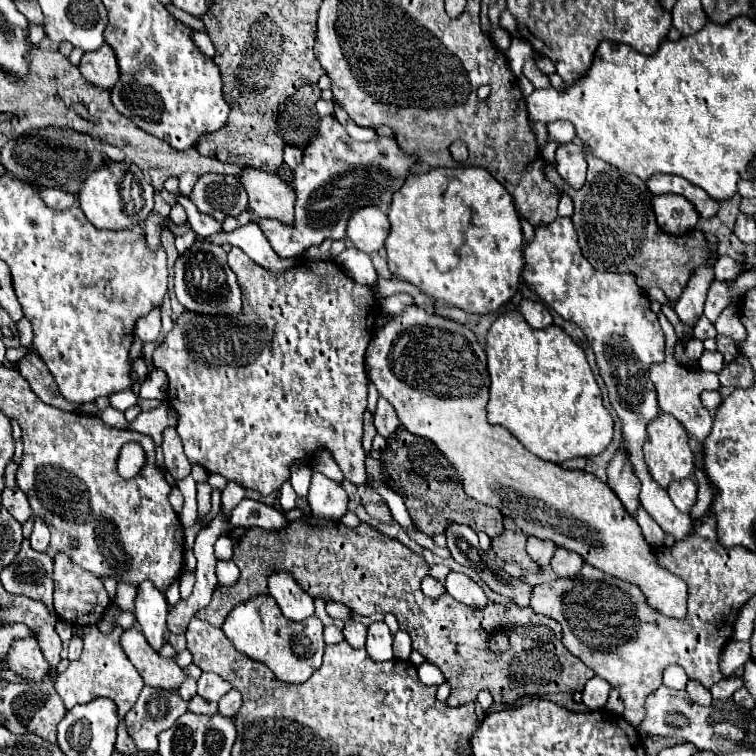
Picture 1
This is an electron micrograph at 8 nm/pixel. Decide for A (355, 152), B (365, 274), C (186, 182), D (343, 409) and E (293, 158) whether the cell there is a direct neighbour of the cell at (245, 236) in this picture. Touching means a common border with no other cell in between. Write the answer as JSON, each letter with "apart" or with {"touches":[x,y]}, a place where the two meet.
{"A":{"touches":[271,244]},"B":"apart","C":"apart","D":{"touches":[261,265]},"E":"apart"}

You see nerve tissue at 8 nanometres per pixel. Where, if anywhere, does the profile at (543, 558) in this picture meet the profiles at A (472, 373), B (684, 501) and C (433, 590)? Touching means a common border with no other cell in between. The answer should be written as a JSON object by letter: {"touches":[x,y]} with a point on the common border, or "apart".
{"A":{"touches":[543,539]},"B":"apart","C":"apart"}

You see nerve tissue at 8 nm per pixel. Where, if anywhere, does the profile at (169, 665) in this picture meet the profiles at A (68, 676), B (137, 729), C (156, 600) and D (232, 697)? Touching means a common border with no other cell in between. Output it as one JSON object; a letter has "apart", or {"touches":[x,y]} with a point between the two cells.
{"A":{"touches":[129,659]},"B":{"touches":[160,687]},"C":{"touches":[145,638]},"D":"apart"}

